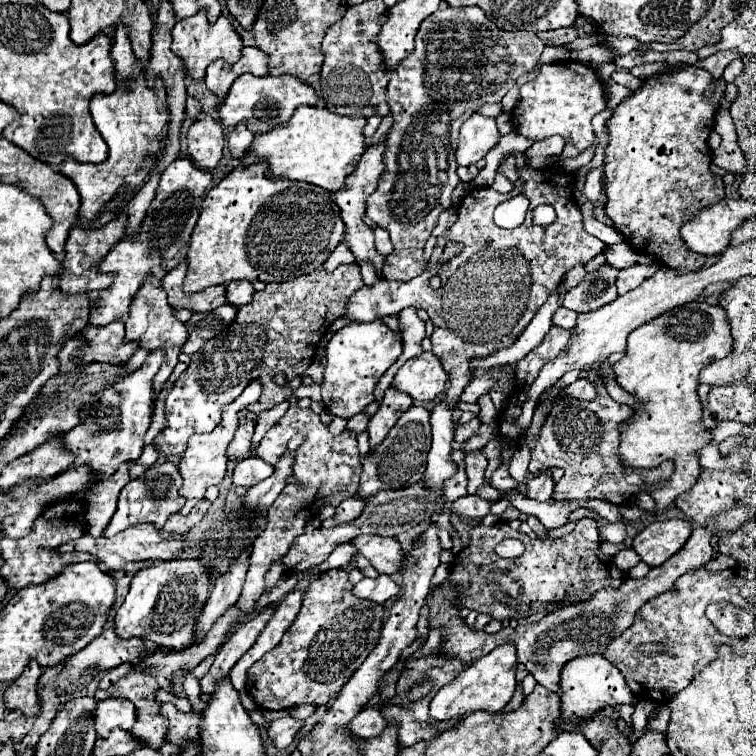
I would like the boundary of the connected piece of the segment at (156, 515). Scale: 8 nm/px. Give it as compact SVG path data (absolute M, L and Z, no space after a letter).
M163 462L163 464L153 464L141 478L131 480L119 496L119 506L117 512L113 514L109 526L105 528L103 536L115 536L117 532L133 526L133 524L141 524L141 522L149 522L153 524L157 530L163 528L163 524L169 520L171 514L179 512L185 504L185 498L179 496L179 486L181 486L181 474L177 472L177 466L171 462Z

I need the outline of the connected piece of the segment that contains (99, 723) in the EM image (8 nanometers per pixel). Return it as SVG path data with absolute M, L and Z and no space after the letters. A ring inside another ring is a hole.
M111 698L97 702L93 718L95 718L95 734L99 738L109 736L113 728L129 730L133 726L133 720L137 720L135 708L129 700L111 700Z

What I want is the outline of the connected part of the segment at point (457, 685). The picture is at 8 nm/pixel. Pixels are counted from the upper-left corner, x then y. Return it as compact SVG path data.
M503 644L491 650L487 656L473 662L471 668L463 670L451 684L445 684L429 706L429 716L435 722L447 722L451 718L459 718L467 712L499 712L513 696L515 692L515 668L517 668L517 656L513 644Z

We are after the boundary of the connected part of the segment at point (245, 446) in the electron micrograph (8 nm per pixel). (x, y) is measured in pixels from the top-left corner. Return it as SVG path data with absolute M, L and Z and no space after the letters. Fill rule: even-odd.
M235 438L227 448L227 458L239 460L239 458L245 458L247 452L249 452L249 438Z

